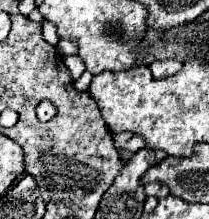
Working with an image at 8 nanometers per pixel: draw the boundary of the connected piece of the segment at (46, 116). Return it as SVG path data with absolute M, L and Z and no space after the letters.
M43 100L43 102L37 106L37 116L39 116L39 120L51 120L51 118L55 118L55 114L57 114L57 108L55 108L49 100Z

